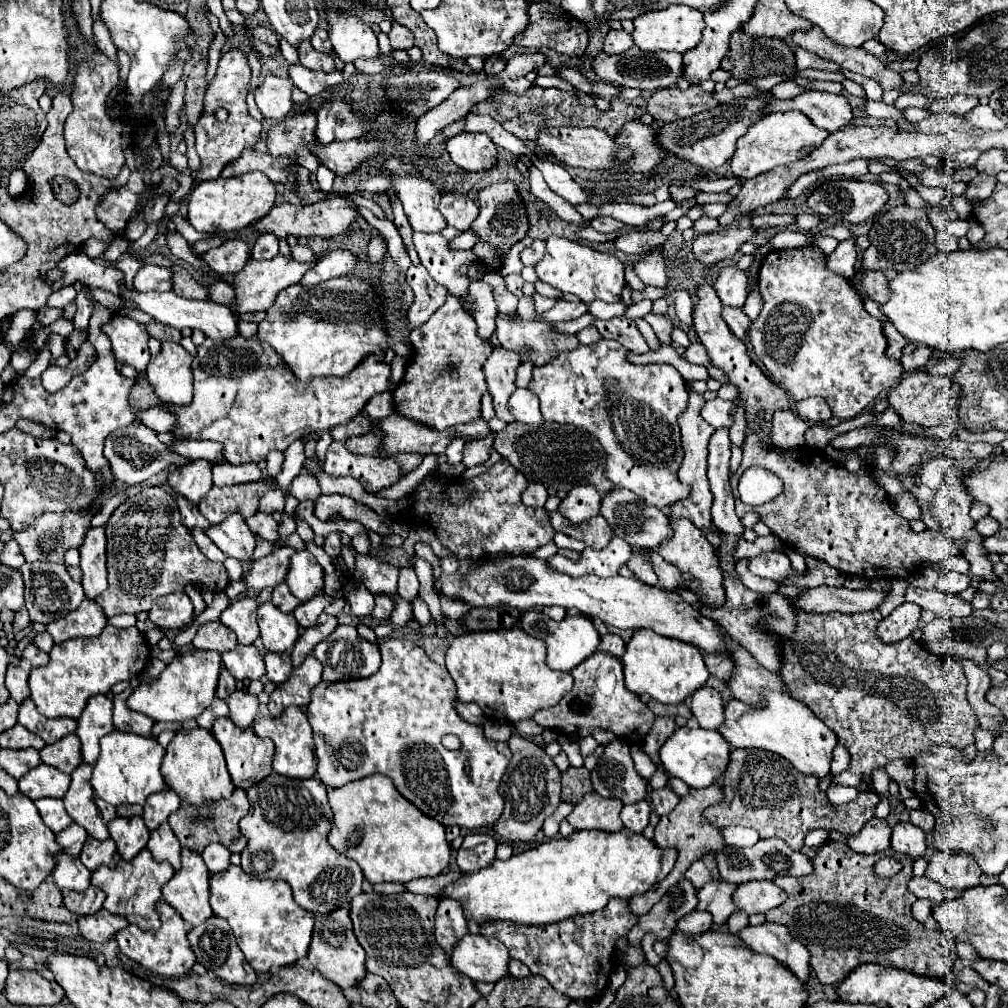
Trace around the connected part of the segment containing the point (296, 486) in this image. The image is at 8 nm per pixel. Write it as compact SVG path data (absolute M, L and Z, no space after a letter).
M301 472L297 476L297 480L289 486L293 490L293 496L297 496L297 500L311 500L311 498L317 498L321 494L321 488L317 484L317 480L309 474L309 472Z

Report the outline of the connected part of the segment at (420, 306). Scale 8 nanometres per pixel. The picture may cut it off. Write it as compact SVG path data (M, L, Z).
M423 264L411 266L407 270L407 282L411 284L413 292L415 292L415 302L411 304L409 312L407 312L407 320L411 328L419 328L421 324L425 324L429 320L429 316L443 306L445 296L447 296L447 288L437 284L427 268Z

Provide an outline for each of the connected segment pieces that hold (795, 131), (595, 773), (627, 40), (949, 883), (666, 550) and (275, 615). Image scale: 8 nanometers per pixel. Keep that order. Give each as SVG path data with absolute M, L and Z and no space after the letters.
M771 112L763 116L759 122L755 122L741 140L737 140L737 150L731 158L731 170L737 178L747 180L753 176L759 176L763 172L773 170L775 166L791 164L795 160L801 160L805 154L809 154L813 148L819 148L823 140L829 136L829 132L817 128L803 112Z
M617 738L605 746L597 766L591 770L591 782L599 796L619 798L623 804L643 800L647 792L647 782L635 772L629 746Z
M611 30L605 38L603 44L603 52L605 54L623 54L625 50L629 50L633 46L633 38L631 34L627 34L625 30Z
M937 850L929 860L925 876L933 882L939 882L947 888L965 890L979 884L981 868L973 858L959 852L941 852Z
M669 518L669 522L671 522L673 534L659 544L657 552L659 552L667 562L673 562L673 564L681 570L683 578L685 578L687 582L691 582L691 584L689 584L691 590L701 592L701 596L703 596L701 602L703 602L705 606L711 606L711 608L721 606L723 600L725 600L723 572L721 572L721 568L719 568L719 564L717 564L717 558L713 556L713 546L711 546L709 540L699 532L699 528L691 524L691 520L687 520L687 518Z
M263 602L257 612L261 640L269 652L291 650L299 636L299 624L293 614L281 612L275 604Z

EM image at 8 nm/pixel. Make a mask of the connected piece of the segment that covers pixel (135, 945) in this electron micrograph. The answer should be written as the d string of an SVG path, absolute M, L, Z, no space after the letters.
M163 900L157 902L157 912L161 916L161 928L159 930L143 932L131 924L131 926L119 930L115 934L115 940L121 948L121 952L125 956L129 956L131 960L139 962L143 968L149 968L149 970L159 972L161 976L169 976L169 978L185 976L191 970L191 966L195 964L195 956L193 956L193 952L189 948L189 940L187 940L187 926L185 926L183 918L179 916L179 912L173 910L173 906L169 906Z

